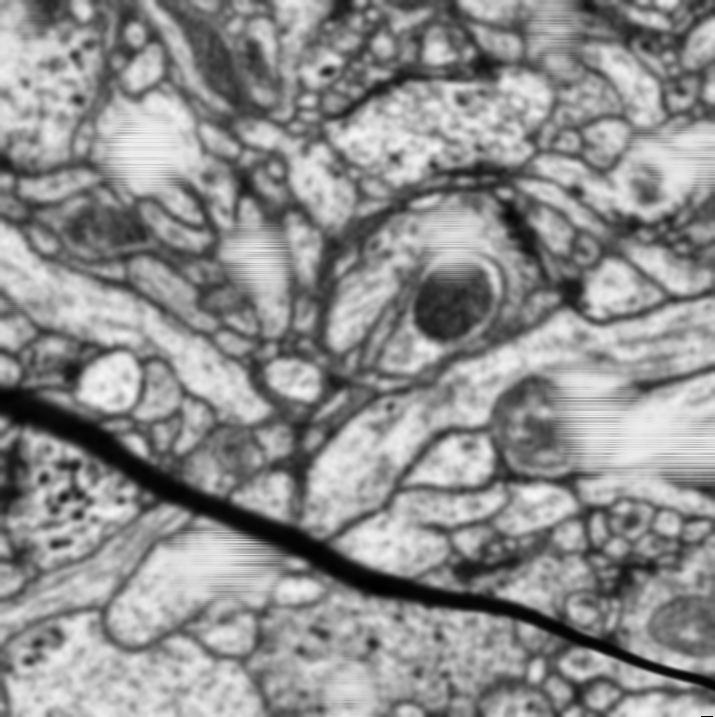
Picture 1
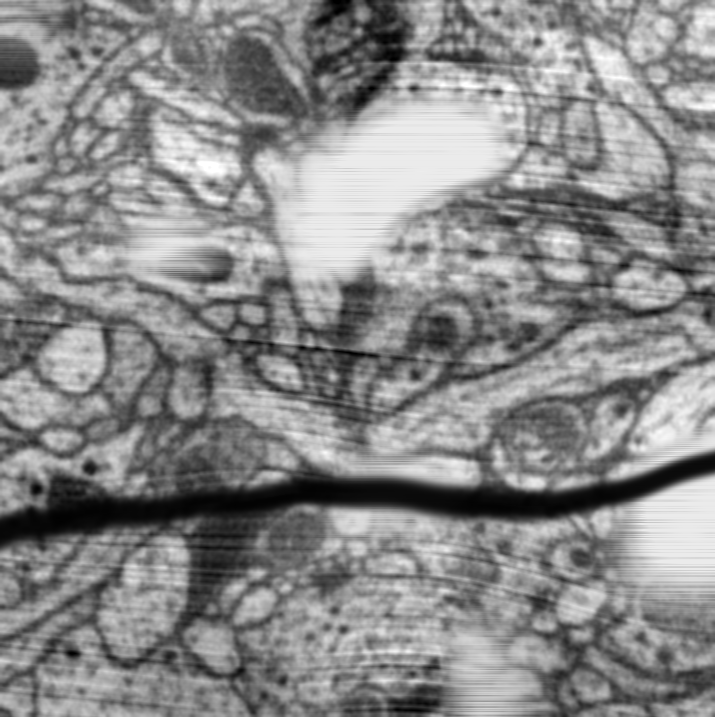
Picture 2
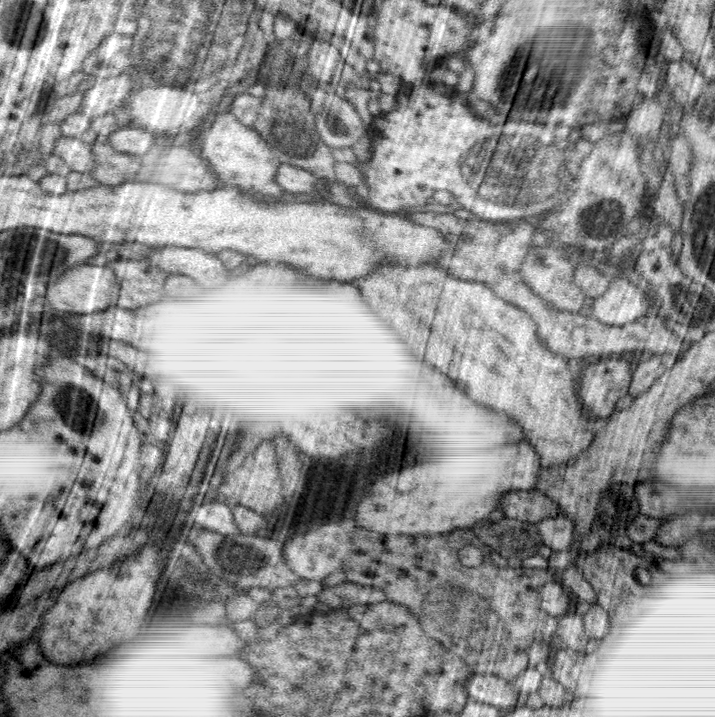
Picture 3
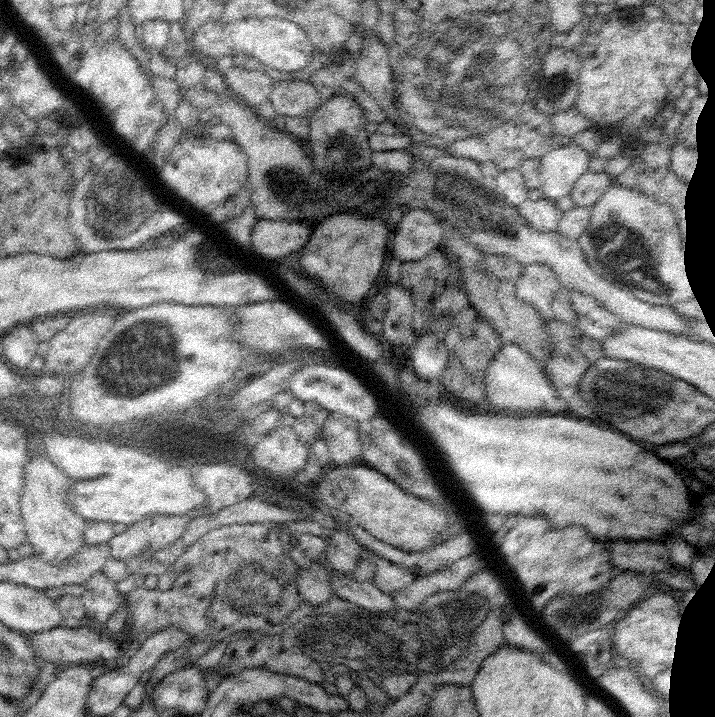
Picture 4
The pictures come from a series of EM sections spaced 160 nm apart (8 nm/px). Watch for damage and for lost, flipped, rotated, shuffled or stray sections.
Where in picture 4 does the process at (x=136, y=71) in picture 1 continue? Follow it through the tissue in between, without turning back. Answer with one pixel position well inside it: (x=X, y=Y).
(x=562, y=166)

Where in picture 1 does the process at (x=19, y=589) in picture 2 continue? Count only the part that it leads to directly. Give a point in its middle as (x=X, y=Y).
(x=5, y=580)

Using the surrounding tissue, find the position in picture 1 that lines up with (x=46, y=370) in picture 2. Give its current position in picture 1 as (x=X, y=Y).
(x=80, y=393)

